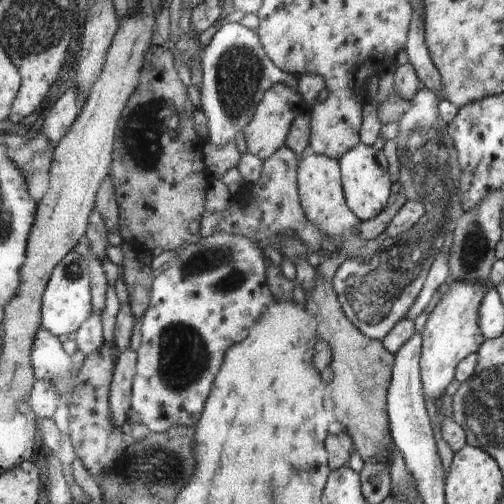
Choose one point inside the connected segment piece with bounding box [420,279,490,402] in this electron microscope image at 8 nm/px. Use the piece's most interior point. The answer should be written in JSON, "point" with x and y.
{"point":[452,331]}

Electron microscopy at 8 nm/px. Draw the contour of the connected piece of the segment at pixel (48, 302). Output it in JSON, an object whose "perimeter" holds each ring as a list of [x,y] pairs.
{"perimeter":[[[76,250],[71,251],[51,272],[50,282],[47,284],[47,292],[43,296],[44,328],[55,337],[60,336],[60,334],[73,337],[74,333],[79,330],[82,324],[94,312],[94,298],[91,296],[92,286],[94,286],[94,282],[91,280],[90,265],[87,263],[87,260],[81,257]]]}

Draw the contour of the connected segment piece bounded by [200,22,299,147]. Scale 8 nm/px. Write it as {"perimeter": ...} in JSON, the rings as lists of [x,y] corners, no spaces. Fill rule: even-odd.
{"perimeter":[[[226,22],[202,50],[201,110],[208,119],[208,140],[216,146],[236,140],[236,134],[248,126],[264,93],[276,82],[290,87],[299,87],[294,74],[286,74],[272,64],[271,57],[264,54],[258,32],[240,23]]]}

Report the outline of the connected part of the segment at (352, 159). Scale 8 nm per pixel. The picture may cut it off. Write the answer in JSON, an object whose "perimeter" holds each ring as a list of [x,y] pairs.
{"perimeter":[[[357,144],[351,148],[342,159],[339,159],[341,172],[341,185],[346,199],[346,204],[351,207],[351,211],[363,222],[374,219],[382,214],[391,198],[390,176],[388,176],[388,163],[383,149],[376,148],[375,145],[364,146]]]}

